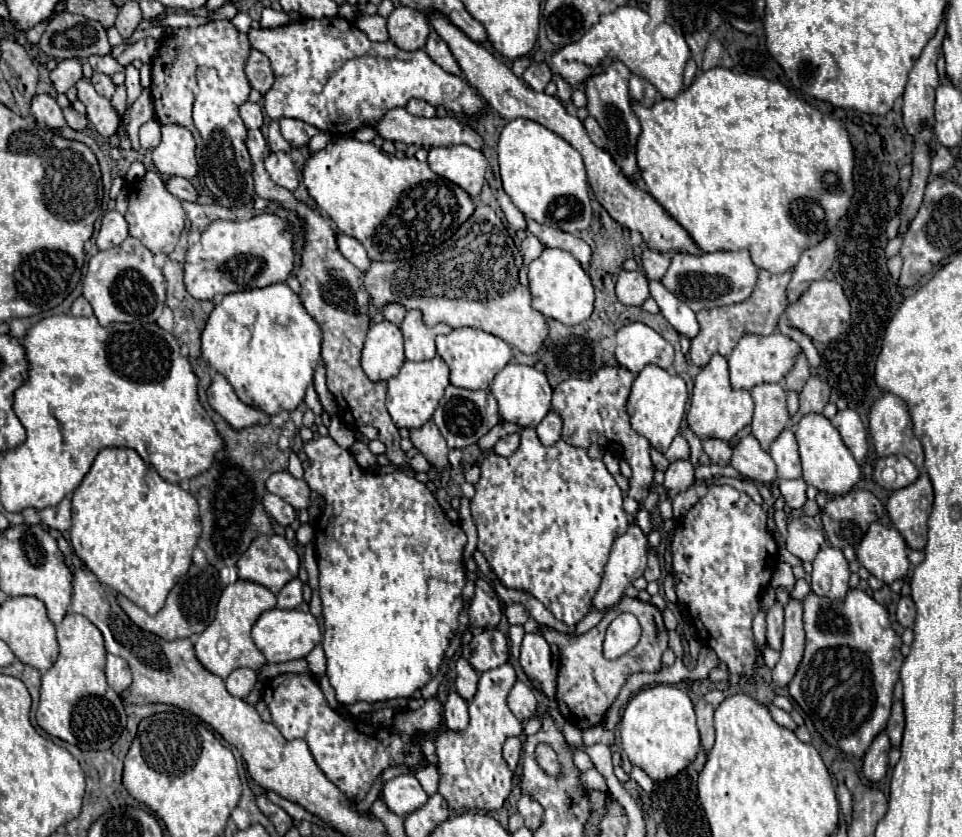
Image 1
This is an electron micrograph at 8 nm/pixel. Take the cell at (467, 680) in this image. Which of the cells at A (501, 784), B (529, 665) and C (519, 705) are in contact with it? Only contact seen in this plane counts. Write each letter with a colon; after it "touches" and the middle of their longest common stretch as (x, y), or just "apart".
A: touches (476, 688)
B: apart
C: apart

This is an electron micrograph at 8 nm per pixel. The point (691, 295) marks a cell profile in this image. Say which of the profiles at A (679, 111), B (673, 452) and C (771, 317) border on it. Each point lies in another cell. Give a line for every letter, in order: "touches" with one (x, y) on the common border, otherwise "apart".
A: touches (734, 250)
B: apart
C: touches (734, 303)

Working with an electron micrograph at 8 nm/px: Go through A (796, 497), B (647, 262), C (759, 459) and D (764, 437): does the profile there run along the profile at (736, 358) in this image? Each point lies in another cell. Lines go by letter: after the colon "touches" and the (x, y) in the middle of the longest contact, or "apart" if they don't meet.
A: apart
B: apart
C: apart
D: touches (765, 383)

